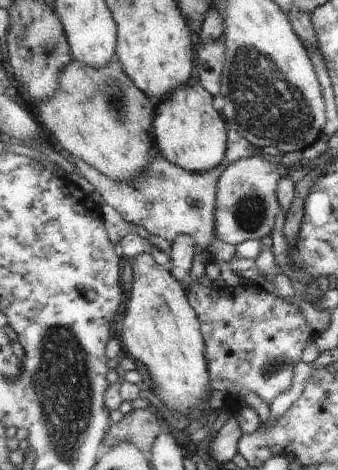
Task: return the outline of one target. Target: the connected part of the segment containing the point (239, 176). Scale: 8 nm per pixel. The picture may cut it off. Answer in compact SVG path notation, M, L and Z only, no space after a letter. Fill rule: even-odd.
M263 153L240 159L229 165L218 183L219 200L215 210L217 237L224 243L240 246L249 240L260 240L271 235L280 213L280 201L276 197L278 181L288 174L280 163L272 163Z

